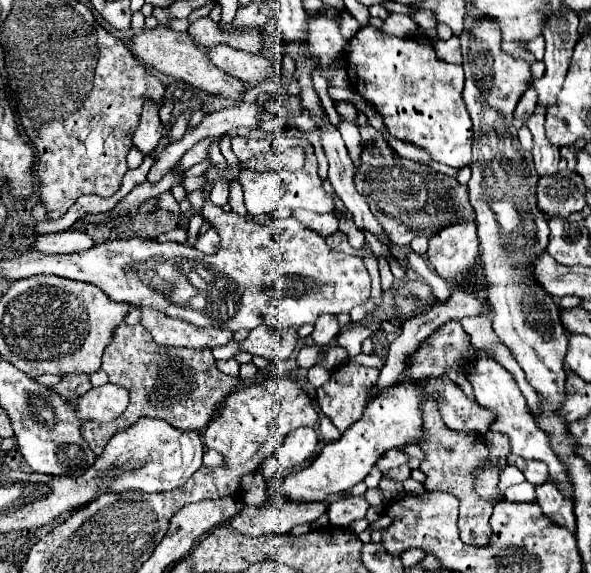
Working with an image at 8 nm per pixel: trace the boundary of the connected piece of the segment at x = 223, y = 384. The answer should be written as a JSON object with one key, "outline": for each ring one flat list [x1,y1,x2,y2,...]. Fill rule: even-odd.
{"outline":[[121,324,115,330,113,342,103,354,101,370,107,372,111,384,117,384,129,392,131,402,123,416,115,418,113,422,85,422,81,426,81,436,89,442,95,456,101,456,103,448,115,436,115,432,129,428,139,418,161,418,177,430,201,430,207,426,215,408,219,408,225,396,241,388,241,378,231,378,217,370,209,348,191,350,159,346,141,324]]}

